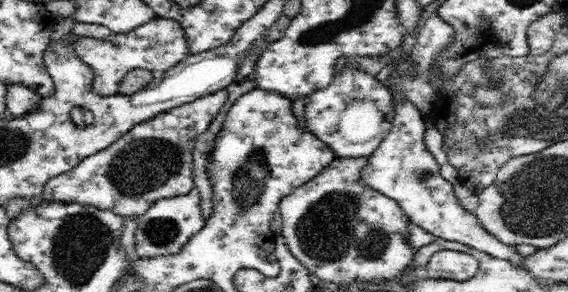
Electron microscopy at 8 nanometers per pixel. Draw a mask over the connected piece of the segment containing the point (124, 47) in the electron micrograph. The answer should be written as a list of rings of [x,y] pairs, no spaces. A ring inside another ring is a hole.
[[[162,17],[153,18],[126,33],[111,32],[102,39],[77,36],[72,49],[77,58],[93,69],[93,92],[103,96],[117,95],[121,80],[134,68],[151,71],[157,78],[190,55],[190,46],[180,22]]]

